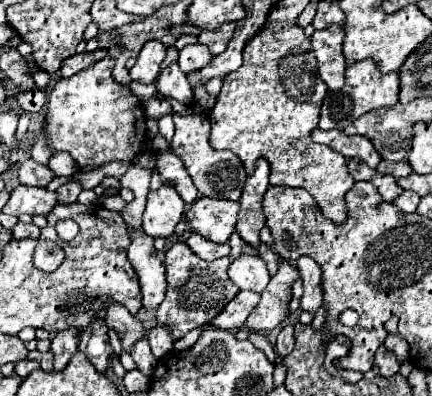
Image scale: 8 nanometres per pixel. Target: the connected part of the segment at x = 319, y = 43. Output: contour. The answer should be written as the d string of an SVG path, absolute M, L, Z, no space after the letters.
M333 24L325 30L315 30L311 36L313 52L319 62L319 76L329 86L329 90L341 90L345 82L345 56L343 56L343 40L345 32L341 26Z

